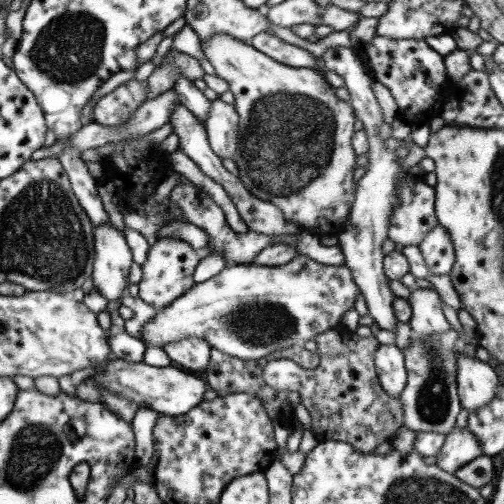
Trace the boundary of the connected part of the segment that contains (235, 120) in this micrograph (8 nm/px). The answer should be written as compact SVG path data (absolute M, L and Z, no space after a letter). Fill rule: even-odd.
M218 97L211 100L211 111L204 122L207 139L220 158L234 160L239 141L239 114L236 107Z

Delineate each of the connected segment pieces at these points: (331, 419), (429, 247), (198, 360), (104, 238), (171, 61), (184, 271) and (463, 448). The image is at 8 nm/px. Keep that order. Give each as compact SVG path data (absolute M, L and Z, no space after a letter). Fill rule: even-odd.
M341 327L333 328L314 338L320 362L316 368L305 369L294 361L268 360L263 379L276 390L299 393L312 417L312 431L319 440L352 443L362 454L370 454L403 425L400 397L390 396L379 383L375 371L378 340L375 336L361 338Z
M440 223L428 233L418 248L432 275L450 275L454 266L455 252L448 231Z
M189 337L182 341L166 343L163 350L175 366L203 375L204 370L209 366L212 348L204 339Z
M105 222L95 227L93 288L112 302L123 297L128 288L128 275L133 254L124 233Z
M172 47L164 56L160 66L157 66L154 73L147 79L148 99L155 99L159 94L172 89L178 77L194 81L202 79L204 75L205 72L197 58Z
M160 236L154 245L150 247L146 262L142 265L142 280L139 283L139 298L152 307L164 308L182 297L192 289L194 283L194 271L202 260L201 252L194 250L187 242L180 238Z
M455 426L452 432L445 435L444 444L436 455L435 465L444 472L453 474L482 454L476 435L469 428L460 429Z

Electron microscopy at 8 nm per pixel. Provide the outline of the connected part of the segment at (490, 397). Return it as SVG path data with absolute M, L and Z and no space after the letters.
M460 354L457 365L457 393L462 409L470 414L494 401L500 384L493 362Z

